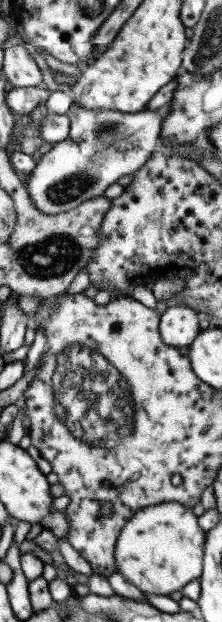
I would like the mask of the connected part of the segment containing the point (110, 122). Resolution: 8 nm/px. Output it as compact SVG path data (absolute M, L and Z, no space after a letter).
M72 101L66 113L70 118L68 137L41 151L37 167L25 177L36 210L44 216L71 211L83 202L104 196L105 189L118 183L122 176L132 176L159 150L162 121L170 111L172 106L168 104L162 110L120 113L110 109L84 109Z

